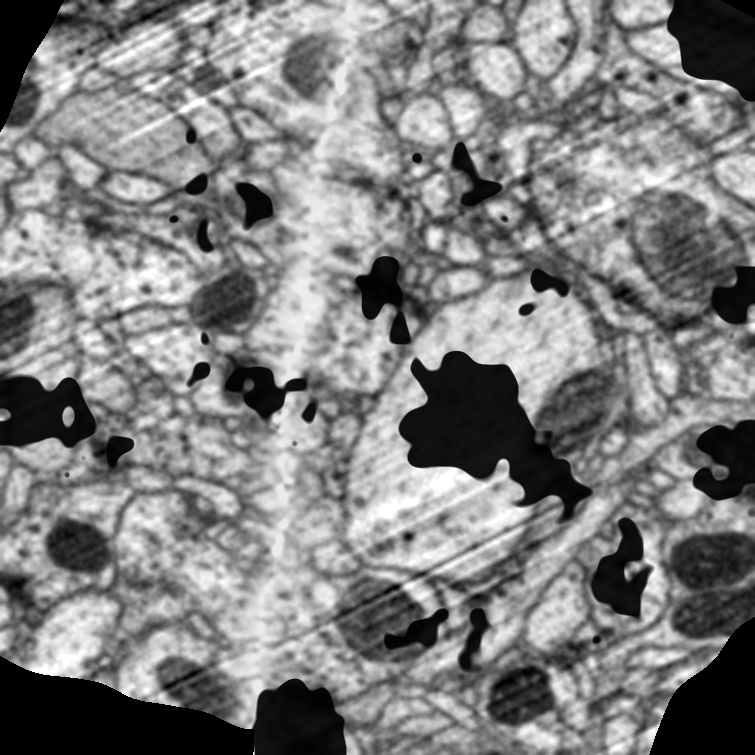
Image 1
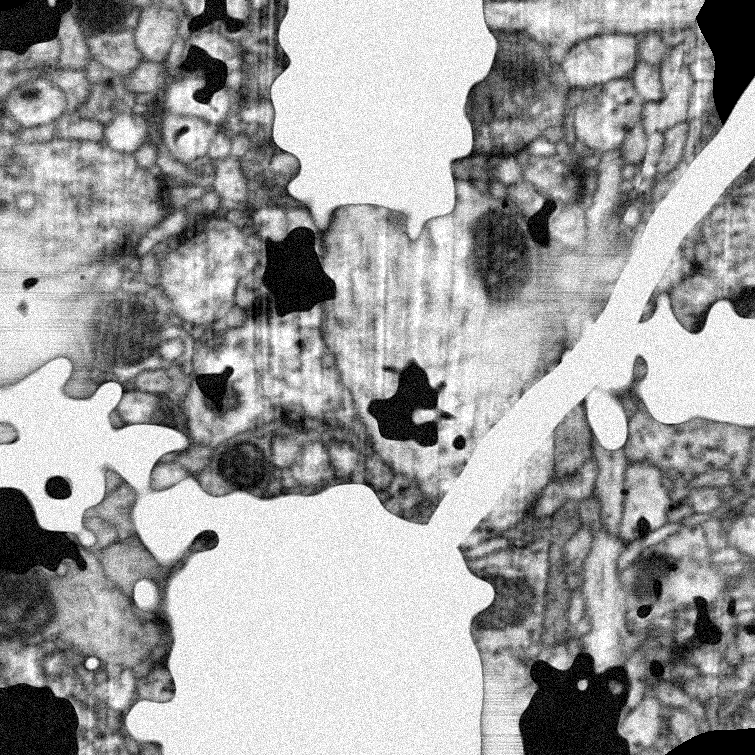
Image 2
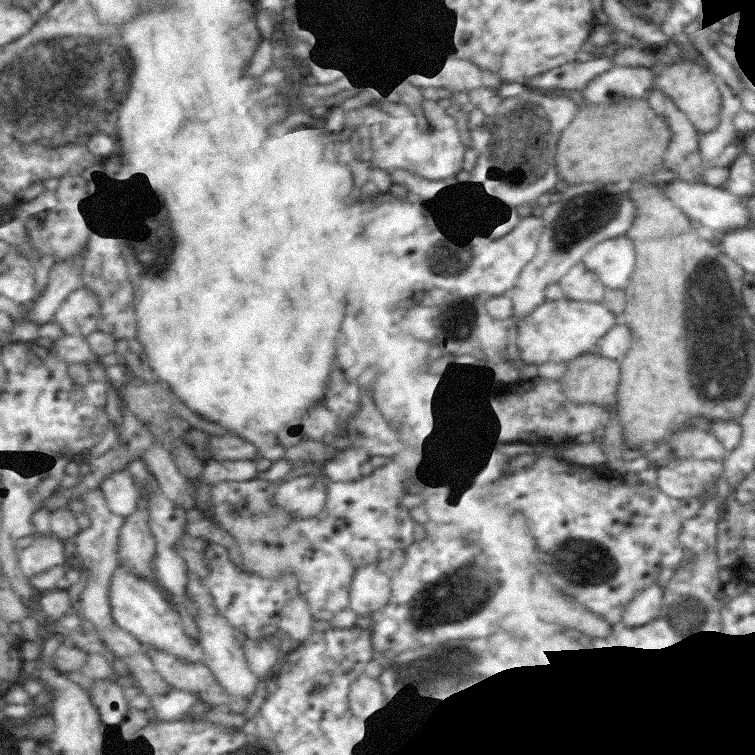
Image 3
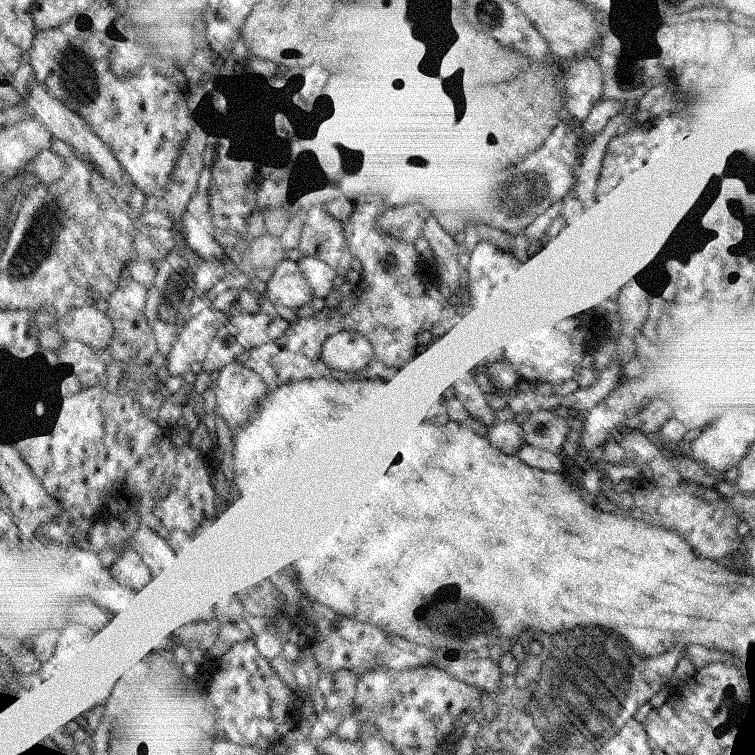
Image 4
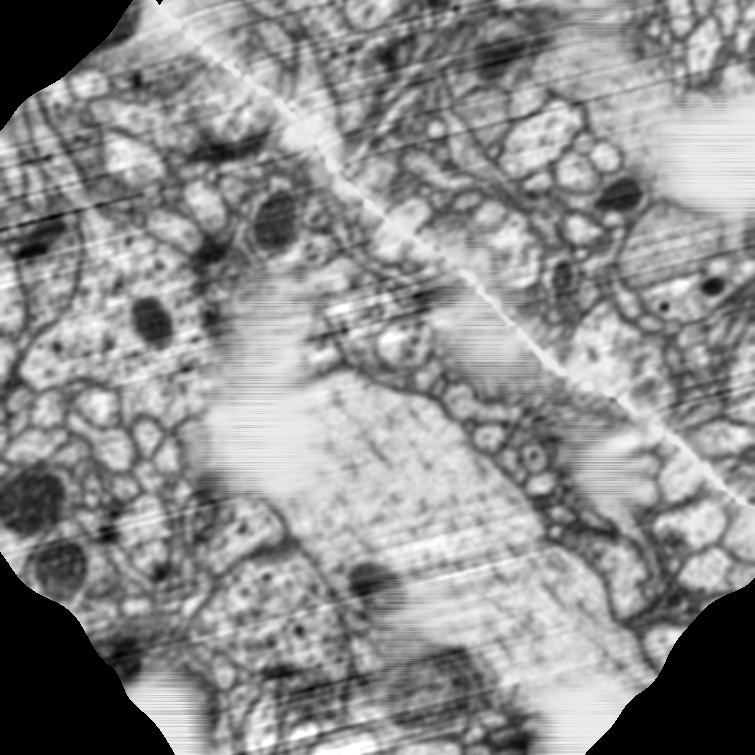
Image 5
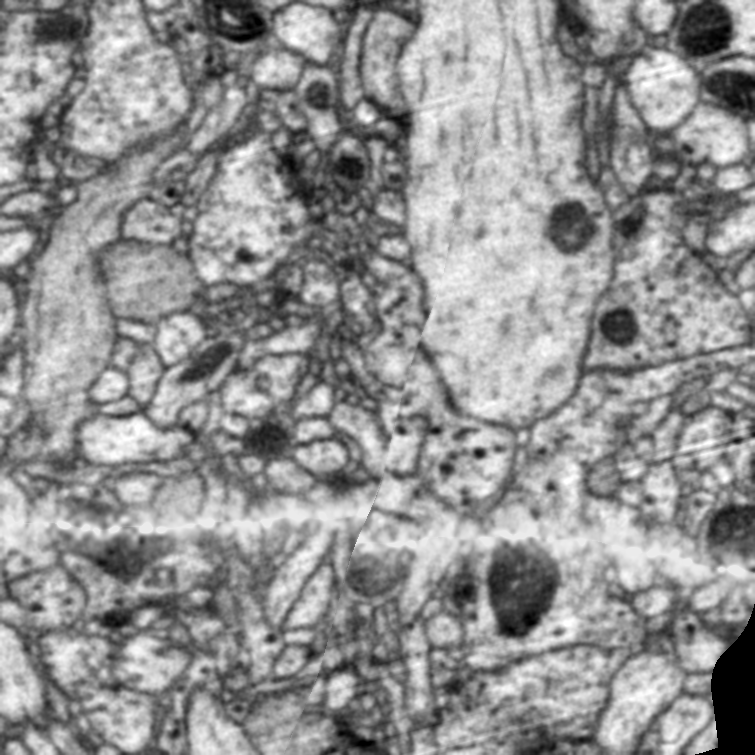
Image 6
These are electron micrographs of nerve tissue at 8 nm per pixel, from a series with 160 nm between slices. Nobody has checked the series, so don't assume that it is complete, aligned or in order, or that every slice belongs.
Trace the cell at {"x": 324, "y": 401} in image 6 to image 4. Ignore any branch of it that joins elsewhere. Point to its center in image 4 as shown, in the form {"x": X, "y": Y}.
{"x": 322, "y": 236}

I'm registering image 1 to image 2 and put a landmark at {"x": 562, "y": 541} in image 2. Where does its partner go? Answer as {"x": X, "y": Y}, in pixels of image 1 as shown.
{"x": 465, "y": 611}

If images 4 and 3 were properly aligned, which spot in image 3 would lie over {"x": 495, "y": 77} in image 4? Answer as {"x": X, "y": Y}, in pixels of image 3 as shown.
{"x": 634, "y": 164}

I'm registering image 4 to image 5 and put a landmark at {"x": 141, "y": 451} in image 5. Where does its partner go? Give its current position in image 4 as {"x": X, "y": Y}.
{"x": 207, "y": 624}

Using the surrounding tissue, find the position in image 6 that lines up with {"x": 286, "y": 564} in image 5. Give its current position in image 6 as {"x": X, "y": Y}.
{"x": 619, "y": 318}

